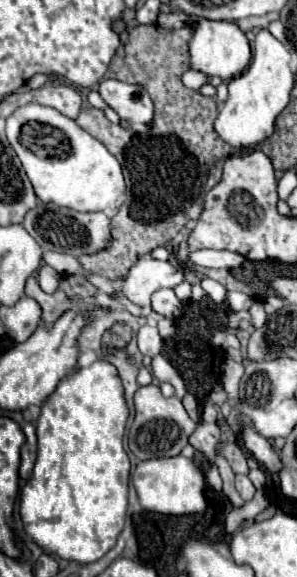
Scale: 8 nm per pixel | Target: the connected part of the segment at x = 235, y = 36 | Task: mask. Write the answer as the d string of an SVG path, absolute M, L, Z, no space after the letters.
M201 19L195 27L195 35L189 41L189 67L193 71L201 71L207 77L233 79L243 73L243 69L251 61L251 47L245 33L231 21L207 21Z

